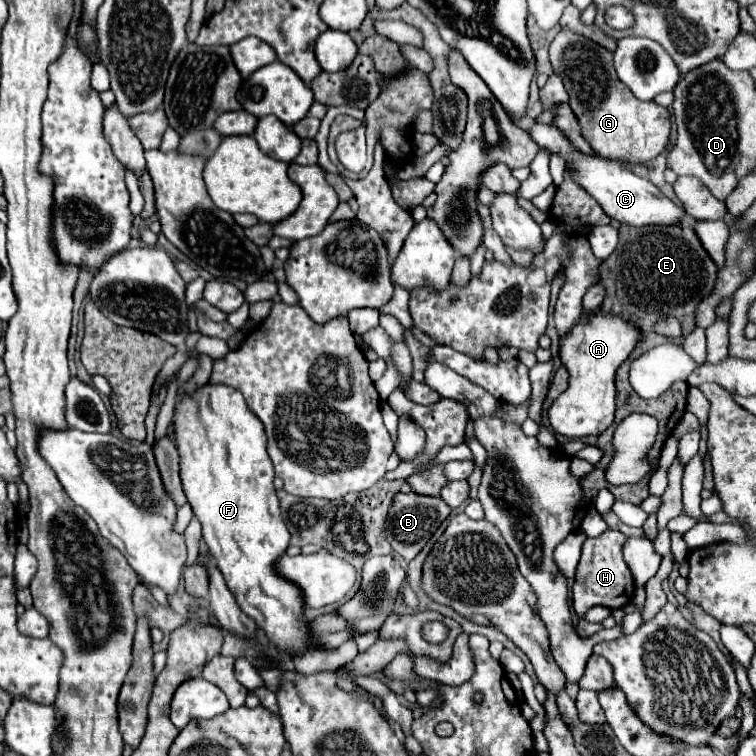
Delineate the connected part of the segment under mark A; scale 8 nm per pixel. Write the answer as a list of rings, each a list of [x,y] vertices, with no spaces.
[[[582,313],[580,321],[560,339],[560,359],[570,373],[570,387],[548,409],[552,429],[566,437],[600,435],[614,421],[614,373],[642,341],[634,323],[610,313]]]

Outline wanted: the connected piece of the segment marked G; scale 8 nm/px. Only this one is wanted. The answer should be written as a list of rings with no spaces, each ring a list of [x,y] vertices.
[[[562,27],[550,45],[550,63],[564,81],[570,95],[570,107],[578,115],[584,139],[600,157],[622,159],[626,163],[648,163],[660,155],[670,137],[670,113],[654,101],[640,101],[616,77],[612,53],[598,43]]]

